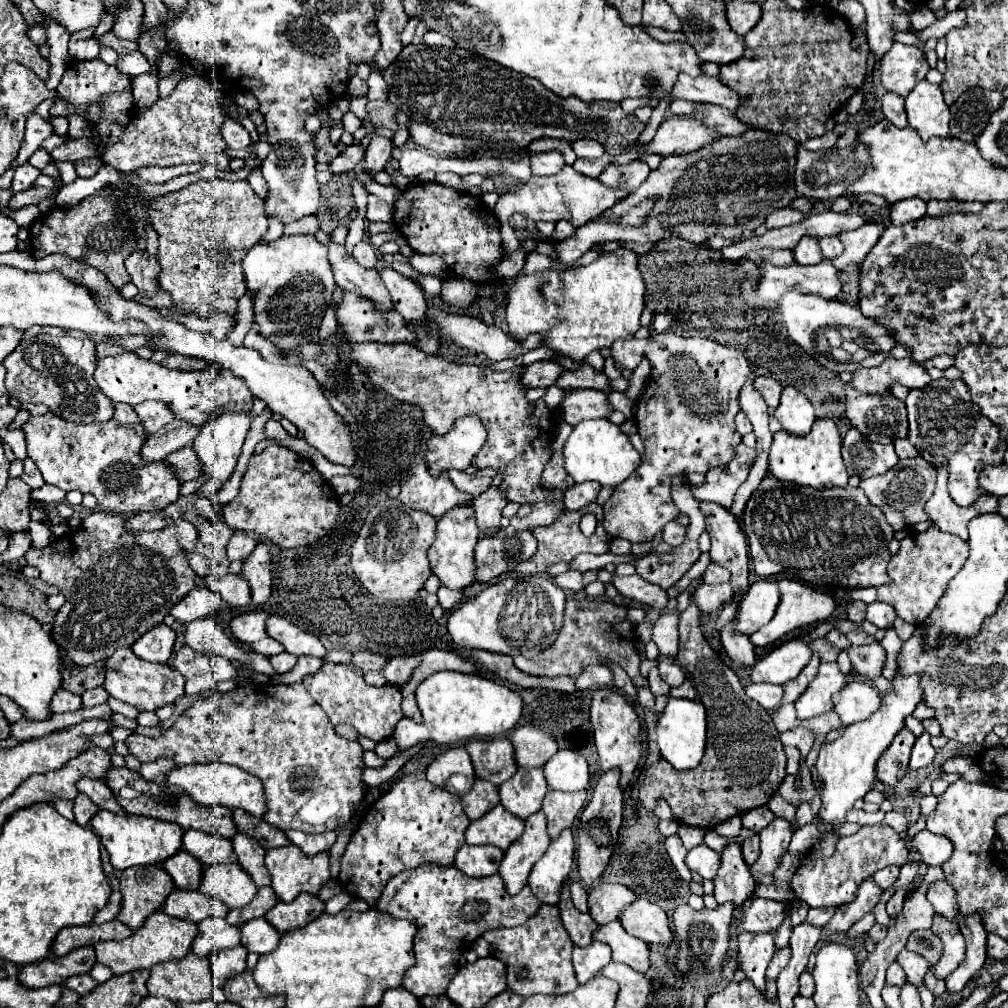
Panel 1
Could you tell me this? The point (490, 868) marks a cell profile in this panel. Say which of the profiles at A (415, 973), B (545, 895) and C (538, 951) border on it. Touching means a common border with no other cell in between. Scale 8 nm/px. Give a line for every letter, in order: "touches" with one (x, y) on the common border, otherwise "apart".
A: touches (473, 876)
B: apart
C: apart

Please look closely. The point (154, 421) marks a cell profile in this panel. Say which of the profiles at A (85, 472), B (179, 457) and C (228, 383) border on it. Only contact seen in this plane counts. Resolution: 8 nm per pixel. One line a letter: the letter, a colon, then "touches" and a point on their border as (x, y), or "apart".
A: touches (138, 423)
B: apart
C: touches (157, 400)

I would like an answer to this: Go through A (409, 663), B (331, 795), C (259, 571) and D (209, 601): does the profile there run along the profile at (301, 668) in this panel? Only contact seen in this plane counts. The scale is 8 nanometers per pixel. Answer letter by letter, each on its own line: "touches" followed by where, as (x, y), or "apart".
A: apart
B: touches (285, 682)
C: apart
D: apart

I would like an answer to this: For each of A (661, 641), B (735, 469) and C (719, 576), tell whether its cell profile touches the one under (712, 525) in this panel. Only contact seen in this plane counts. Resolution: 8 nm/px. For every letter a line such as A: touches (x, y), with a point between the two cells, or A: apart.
A: apart
B: touches (715, 503)
C: touches (724, 568)

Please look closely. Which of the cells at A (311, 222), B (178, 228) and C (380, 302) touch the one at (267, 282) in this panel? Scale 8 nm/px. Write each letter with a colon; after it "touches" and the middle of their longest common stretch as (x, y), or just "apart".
A: touches (299, 233)
B: touches (243, 270)
C: touches (331, 266)

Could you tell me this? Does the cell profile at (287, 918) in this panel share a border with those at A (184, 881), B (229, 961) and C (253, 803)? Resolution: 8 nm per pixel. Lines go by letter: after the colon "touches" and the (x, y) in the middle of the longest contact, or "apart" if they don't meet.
A: apart
B: apart
C: apart

